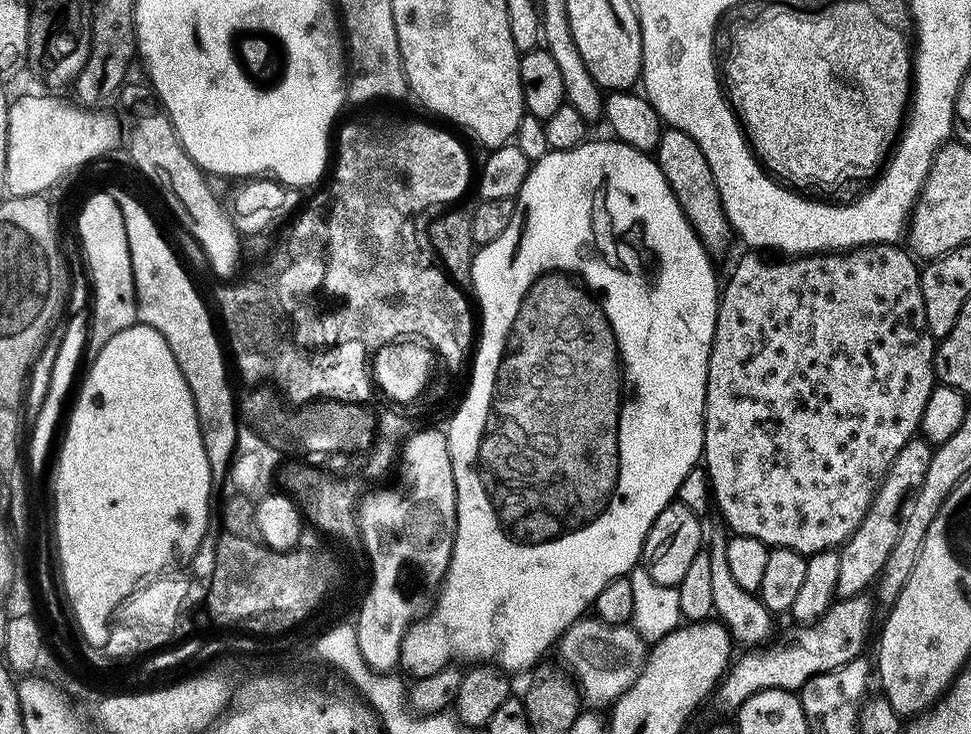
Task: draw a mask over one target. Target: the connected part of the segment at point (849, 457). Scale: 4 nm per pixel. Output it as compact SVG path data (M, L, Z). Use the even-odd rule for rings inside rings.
M869 244L838 252L776 258L773 264L763 260L760 257L763 255L748 250L729 274L728 285L723 285L720 294L716 333L708 359L702 464L708 469L715 507L720 507L725 522L733 528L731 531L735 535L758 538L758 542L768 545L769 549L789 548L807 557L816 552L839 549L866 518L870 502L876 497L898 450L919 433L922 410L926 410L926 402L938 383L933 364L938 344L926 326L920 268L917 261L901 248L896 244Z

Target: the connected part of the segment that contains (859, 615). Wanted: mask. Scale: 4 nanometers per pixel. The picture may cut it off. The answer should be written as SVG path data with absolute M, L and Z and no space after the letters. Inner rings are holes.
M861 594L855 596L854 598L846 598L845 600L837 599L835 602L828 607L827 612L824 613L820 619L813 624L813 627L816 629L816 632L804 632L804 636L800 636L800 644L793 644L790 640L784 642L784 652L775 652L772 648L772 656L764 656L764 660L745 660L744 664L740 664L740 668L730 668L730 671L723 677L722 683L720 686L724 690L724 699L719 703L722 704L726 700L728 700L727 704L725 704L724 708L728 710L736 709L736 700L745 700L750 694L754 694L755 692L761 692L764 688L787 688L789 690L798 690L802 685L808 681L810 678L814 678L818 674L822 674L823 672L832 672L836 668L841 668L842 666L846 666L846 662L850 662L851 660L861 659L865 655L864 647L868 644L868 635L872 632L872 604L874 608L874 600L871 595Z

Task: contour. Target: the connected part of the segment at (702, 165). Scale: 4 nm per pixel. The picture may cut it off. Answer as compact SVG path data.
M665 127L658 138L654 159L662 170L670 190L674 190L678 206L682 206L690 226L696 231L704 247L712 254L726 251L728 243L734 240L734 233L724 213L714 174L710 174L710 162L706 162L706 154L698 150L698 142L694 142L694 138L690 138L690 134L682 130Z

